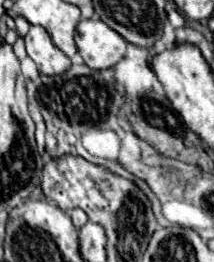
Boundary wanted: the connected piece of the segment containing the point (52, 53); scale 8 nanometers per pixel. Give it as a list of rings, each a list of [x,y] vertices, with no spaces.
[[[32,25],[24,41],[28,55],[38,65],[40,73],[60,75],[70,67],[70,59],[52,43],[52,39],[48,39],[48,31],[44,31],[44,27]]]

